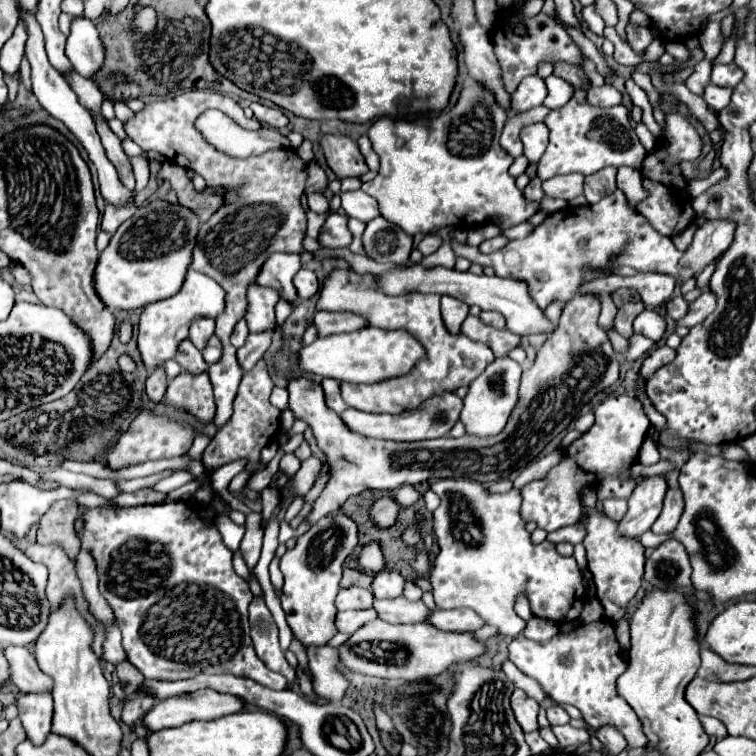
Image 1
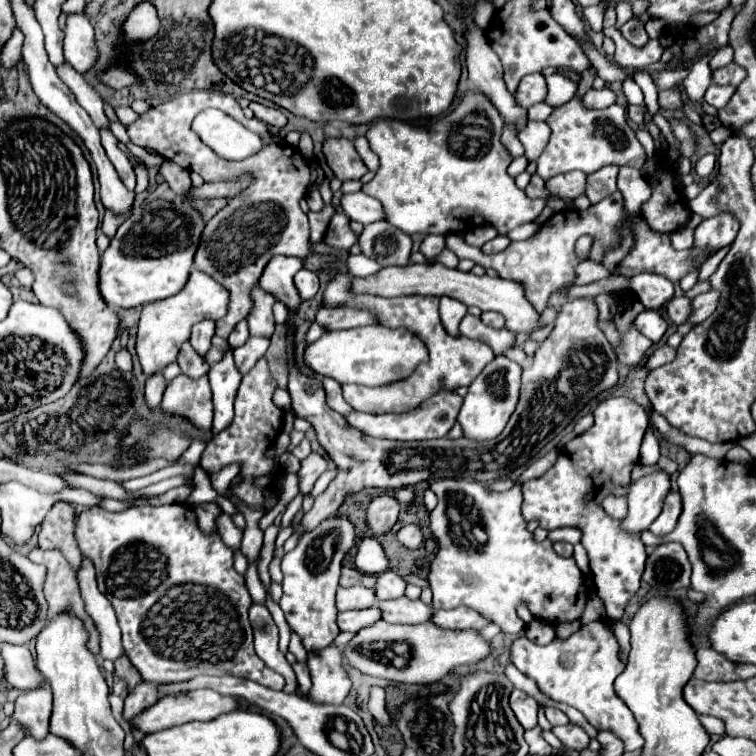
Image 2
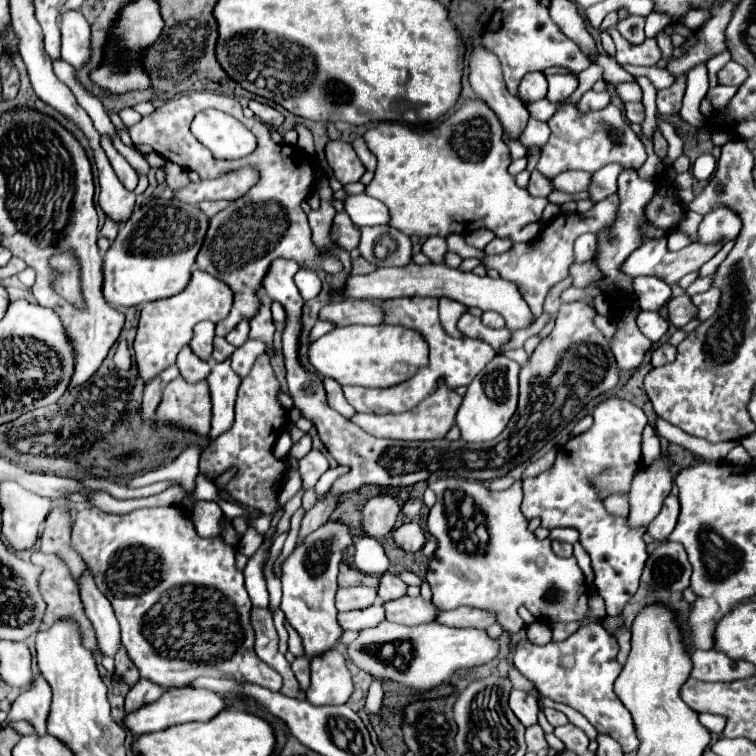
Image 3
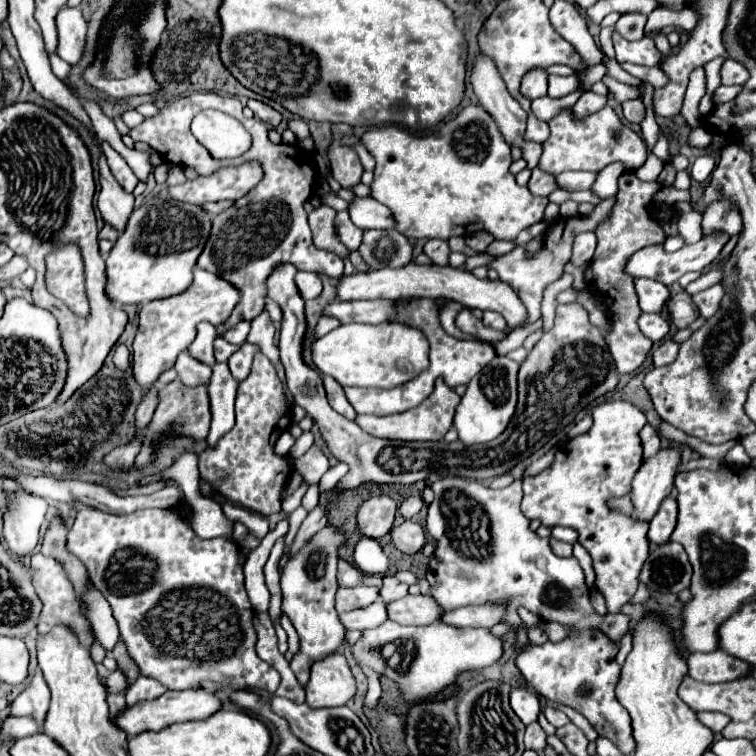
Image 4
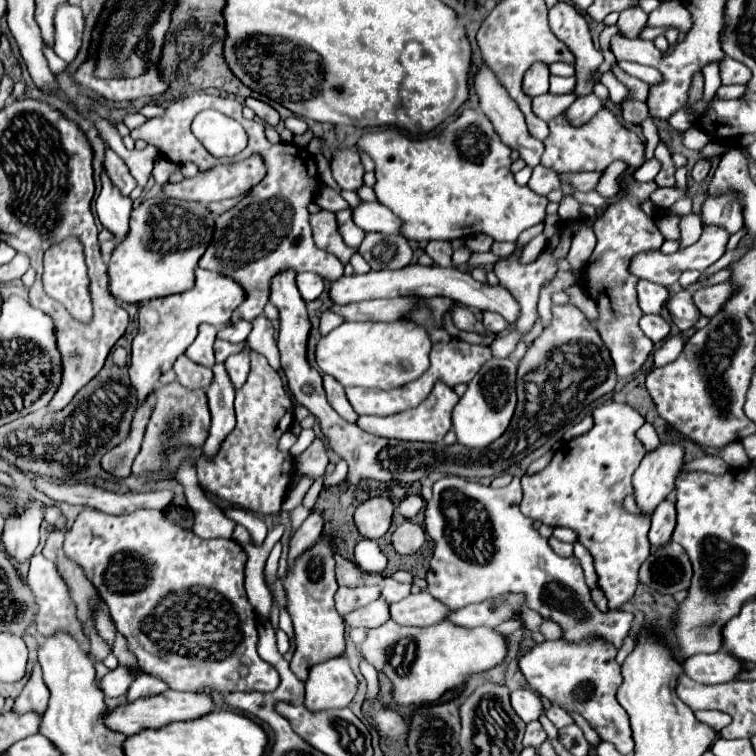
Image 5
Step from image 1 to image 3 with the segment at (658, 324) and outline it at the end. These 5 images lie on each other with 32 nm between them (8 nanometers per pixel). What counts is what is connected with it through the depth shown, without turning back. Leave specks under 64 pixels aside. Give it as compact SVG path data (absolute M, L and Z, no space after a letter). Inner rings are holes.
M640 312L636 318L636 324L640 332L648 336L652 342L658 342L668 330L668 322L658 312Z

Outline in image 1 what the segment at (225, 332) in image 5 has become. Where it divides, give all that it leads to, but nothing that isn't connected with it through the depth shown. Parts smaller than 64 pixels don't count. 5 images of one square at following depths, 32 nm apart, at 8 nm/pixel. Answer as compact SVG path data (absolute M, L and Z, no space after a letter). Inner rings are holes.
M240 320L240 322L236 324L236 328L234 328L234 334L232 334L232 344L234 344L236 348L244 346L246 336L248 336L248 326L246 326L246 320Z

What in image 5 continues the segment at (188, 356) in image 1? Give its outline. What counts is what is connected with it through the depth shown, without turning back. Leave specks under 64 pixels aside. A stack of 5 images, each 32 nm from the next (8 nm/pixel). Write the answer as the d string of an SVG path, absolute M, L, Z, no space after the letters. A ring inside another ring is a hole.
M182 354L176 360L174 370L178 374L180 384L186 388L208 388L212 382L212 370L204 368L200 364L194 364L192 360L188 360L186 354Z

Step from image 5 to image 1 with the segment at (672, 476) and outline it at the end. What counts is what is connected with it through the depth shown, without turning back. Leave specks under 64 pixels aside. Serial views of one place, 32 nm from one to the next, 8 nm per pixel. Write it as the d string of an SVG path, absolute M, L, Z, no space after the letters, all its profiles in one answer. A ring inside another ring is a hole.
M654 476L636 486L628 498L628 512L618 522L618 532L624 538L640 538L652 528L662 510L662 500L666 494L666 478Z

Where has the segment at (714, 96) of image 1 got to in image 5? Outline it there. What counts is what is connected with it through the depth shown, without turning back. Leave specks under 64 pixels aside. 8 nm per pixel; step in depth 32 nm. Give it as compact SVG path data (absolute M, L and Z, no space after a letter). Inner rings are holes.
M720 86L716 90L716 98L734 100L734 98L740 98L744 92L746 92L746 86Z

